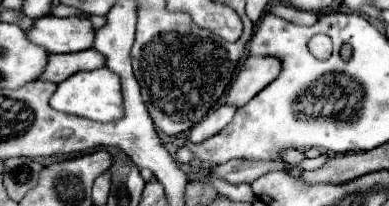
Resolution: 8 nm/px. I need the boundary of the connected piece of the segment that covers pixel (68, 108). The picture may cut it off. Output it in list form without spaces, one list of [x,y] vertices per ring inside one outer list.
[[[97,68],[89,72],[77,72],[57,84],[55,94],[51,96],[51,106],[65,114],[75,114],[81,118],[97,120],[97,122],[111,122],[123,116],[123,100],[121,100],[121,84],[119,76],[109,68]]]

